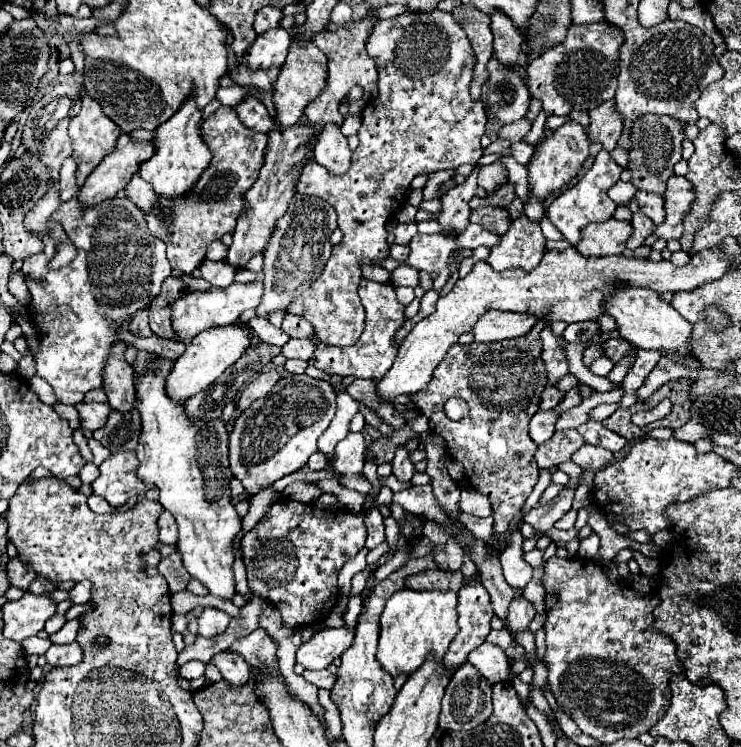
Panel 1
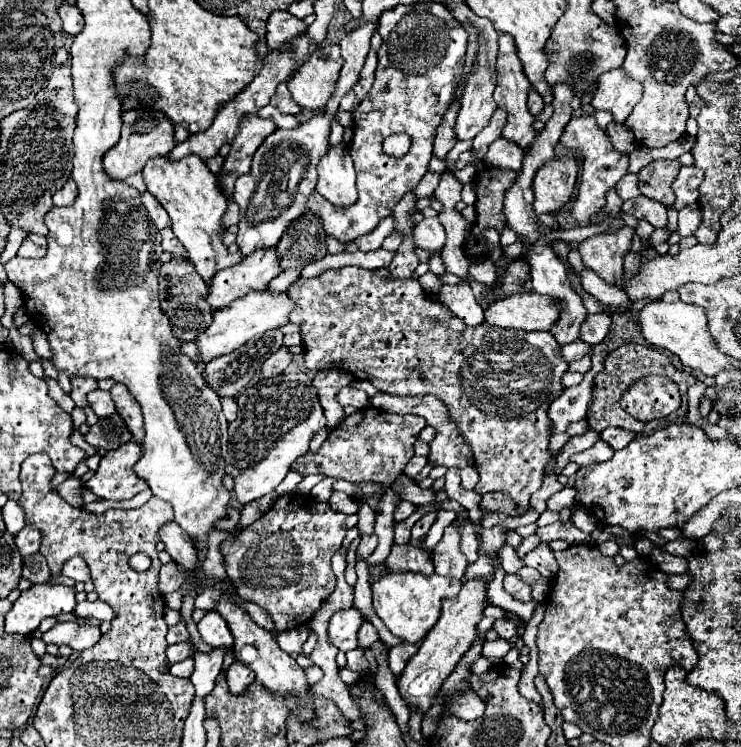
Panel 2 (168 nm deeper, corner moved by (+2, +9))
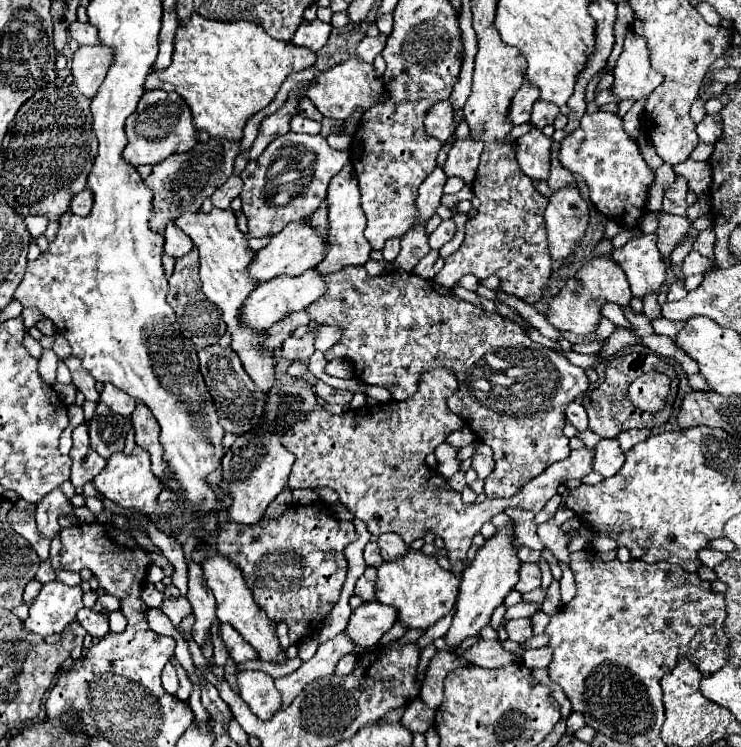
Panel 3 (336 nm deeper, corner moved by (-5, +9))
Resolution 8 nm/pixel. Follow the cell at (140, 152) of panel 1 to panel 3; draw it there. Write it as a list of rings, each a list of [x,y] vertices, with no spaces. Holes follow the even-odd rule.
[[[163,89],[145,91],[135,113],[131,113],[125,123],[125,133],[129,145],[125,147],[123,157],[135,167],[155,165],[167,159],[171,153],[185,153],[187,149],[193,149],[193,145],[197,143],[197,129],[193,125],[193,115],[189,105],[179,93],[169,93]]]

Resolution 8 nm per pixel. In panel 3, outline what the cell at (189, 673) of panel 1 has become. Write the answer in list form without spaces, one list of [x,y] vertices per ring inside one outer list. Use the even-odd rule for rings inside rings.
[[[174,656],[171,658],[170,662],[175,666],[175,669],[177,669],[177,675],[179,675],[179,689],[177,689],[175,697],[177,697],[179,701],[187,701],[187,697],[191,695],[191,689],[193,689],[191,681],[189,681],[189,677],[187,677],[187,671],[177,663]]]

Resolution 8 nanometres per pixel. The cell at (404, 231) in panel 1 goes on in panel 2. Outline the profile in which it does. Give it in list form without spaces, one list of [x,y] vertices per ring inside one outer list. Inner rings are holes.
[[[392,231],[392,233],[390,233],[386,239],[384,239],[382,249],[396,253],[396,249],[402,245],[402,241],[404,241],[404,233],[402,233],[402,231]]]

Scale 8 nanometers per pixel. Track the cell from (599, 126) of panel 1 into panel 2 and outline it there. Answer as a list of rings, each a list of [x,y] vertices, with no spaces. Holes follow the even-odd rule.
[[[620,67],[600,77],[592,107],[612,113],[612,123],[624,123],[626,117],[632,113],[634,105],[640,101],[640,93],[640,83],[630,81],[630,77],[626,77]]]

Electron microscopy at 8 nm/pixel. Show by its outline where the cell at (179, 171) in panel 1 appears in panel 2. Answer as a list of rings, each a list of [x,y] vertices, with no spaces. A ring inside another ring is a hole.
[[[168,155],[152,157],[144,165],[142,175],[144,175],[146,189],[168,211],[172,219],[174,235],[186,247],[188,259],[194,263],[194,267],[198,269],[204,281],[210,281],[220,269],[238,265],[242,261],[242,253],[228,253],[218,237],[224,231],[222,215],[226,211],[226,199],[222,197],[216,185],[214,173],[198,155],[188,155],[188,157],[182,157],[180,161],[172,161]]]

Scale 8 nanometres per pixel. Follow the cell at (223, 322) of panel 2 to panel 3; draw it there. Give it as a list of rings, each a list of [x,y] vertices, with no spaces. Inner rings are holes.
[[[309,269],[297,277],[279,275],[271,281],[259,283],[255,293],[251,293],[251,297],[247,297],[247,301],[243,305],[241,321],[243,321],[243,325],[253,327],[253,329],[269,329],[281,317],[287,317],[295,311],[303,311],[307,305],[317,301],[321,295],[325,295],[325,291],[327,291],[327,285],[323,281],[323,275],[315,269]]]

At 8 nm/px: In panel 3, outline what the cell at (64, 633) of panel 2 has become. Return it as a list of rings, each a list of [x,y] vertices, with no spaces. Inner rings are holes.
[[[79,609],[77,613],[77,621],[83,625],[83,629],[95,637],[95,639],[101,639],[109,633],[109,627],[107,627],[107,615],[95,611],[95,609]]]

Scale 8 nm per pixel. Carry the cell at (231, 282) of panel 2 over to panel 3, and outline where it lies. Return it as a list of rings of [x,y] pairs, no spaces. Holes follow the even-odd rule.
[[[289,223],[279,235],[271,237],[269,245],[263,247],[257,255],[255,261],[249,265],[249,273],[257,279],[257,281],[269,281],[277,275],[299,275],[307,269],[313,269],[317,263],[321,263],[327,255],[329,249],[329,241],[325,235],[319,235],[311,223]]]

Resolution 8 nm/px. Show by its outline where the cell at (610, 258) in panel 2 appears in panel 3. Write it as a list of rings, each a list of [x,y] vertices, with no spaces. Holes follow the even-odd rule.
[[[597,257],[591,263],[587,263],[573,279],[567,281],[563,291],[551,301],[547,319],[559,331],[569,331],[575,335],[591,335],[595,333],[601,321],[601,307],[605,303],[617,303],[619,307],[627,307],[631,303],[631,291],[623,269],[615,265],[609,257],[607,259]]]

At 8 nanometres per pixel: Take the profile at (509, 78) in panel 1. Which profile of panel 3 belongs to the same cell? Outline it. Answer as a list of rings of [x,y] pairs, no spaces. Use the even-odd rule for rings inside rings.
[[[537,101],[533,105],[533,113],[531,113],[531,123],[537,127],[537,129],[543,129],[545,125],[551,125],[553,119],[557,117],[559,109],[551,103],[545,103],[545,101]]]

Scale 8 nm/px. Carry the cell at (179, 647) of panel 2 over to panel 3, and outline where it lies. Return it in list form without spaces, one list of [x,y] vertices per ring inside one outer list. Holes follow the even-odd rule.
[[[171,663],[165,665],[161,679],[163,679],[163,689],[165,689],[165,693],[171,693],[171,695],[173,695],[173,693],[177,691],[177,673],[175,673],[175,667],[173,667]]]

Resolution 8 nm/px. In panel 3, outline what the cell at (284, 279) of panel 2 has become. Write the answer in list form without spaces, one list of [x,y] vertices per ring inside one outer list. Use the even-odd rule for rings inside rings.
[[[351,165],[343,167],[339,171],[339,175],[335,175],[331,179],[329,185],[329,193],[327,193],[327,201],[329,201],[329,225],[331,225],[331,233],[329,233],[329,253],[327,257],[315,267],[319,269],[323,275],[325,273],[337,273],[343,267],[357,267],[357,265],[365,265],[369,261],[369,253],[371,253],[371,245],[367,243],[367,239],[363,237],[363,229],[365,229],[365,213],[359,205],[359,187],[355,181],[355,171],[351,169]]]

